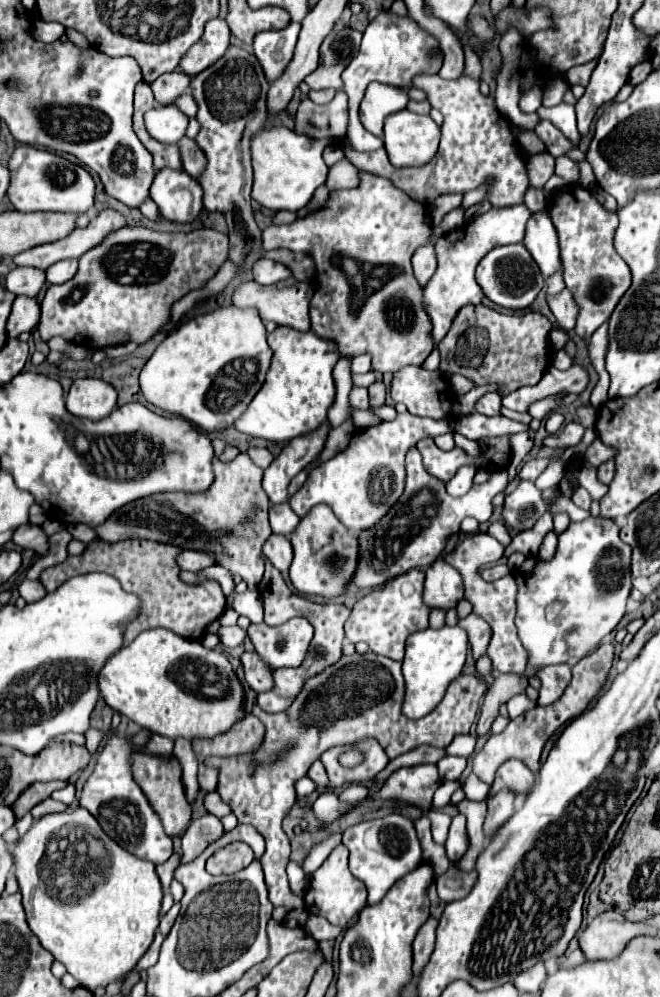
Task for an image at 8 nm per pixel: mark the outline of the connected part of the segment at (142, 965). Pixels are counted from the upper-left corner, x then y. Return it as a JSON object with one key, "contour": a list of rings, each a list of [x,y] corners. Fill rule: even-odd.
{"contour":[[[157,932],[157,934],[155,934],[155,940],[153,940],[153,944],[151,944],[151,946],[149,946],[149,950],[143,954],[143,958],[137,962],[137,970],[147,970],[147,968],[151,968],[151,966],[157,962],[159,948],[161,948],[163,940],[165,940],[165,936],[163,936],[161,932]]]}

